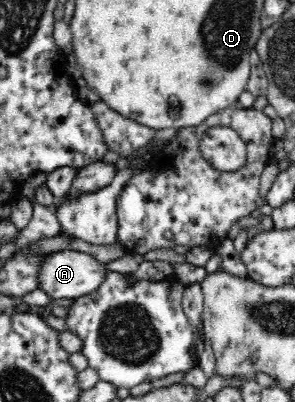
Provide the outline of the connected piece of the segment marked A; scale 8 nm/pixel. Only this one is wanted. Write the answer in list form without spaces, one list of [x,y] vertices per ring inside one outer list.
[[[58,251],[42,257],[40,269],[38,269],[38,287],[36,288],[44,291],[53,300],[74,300],[98,289],[98,285],[102,284],[107,272],[106,264],[102,264],[86,253]]]

